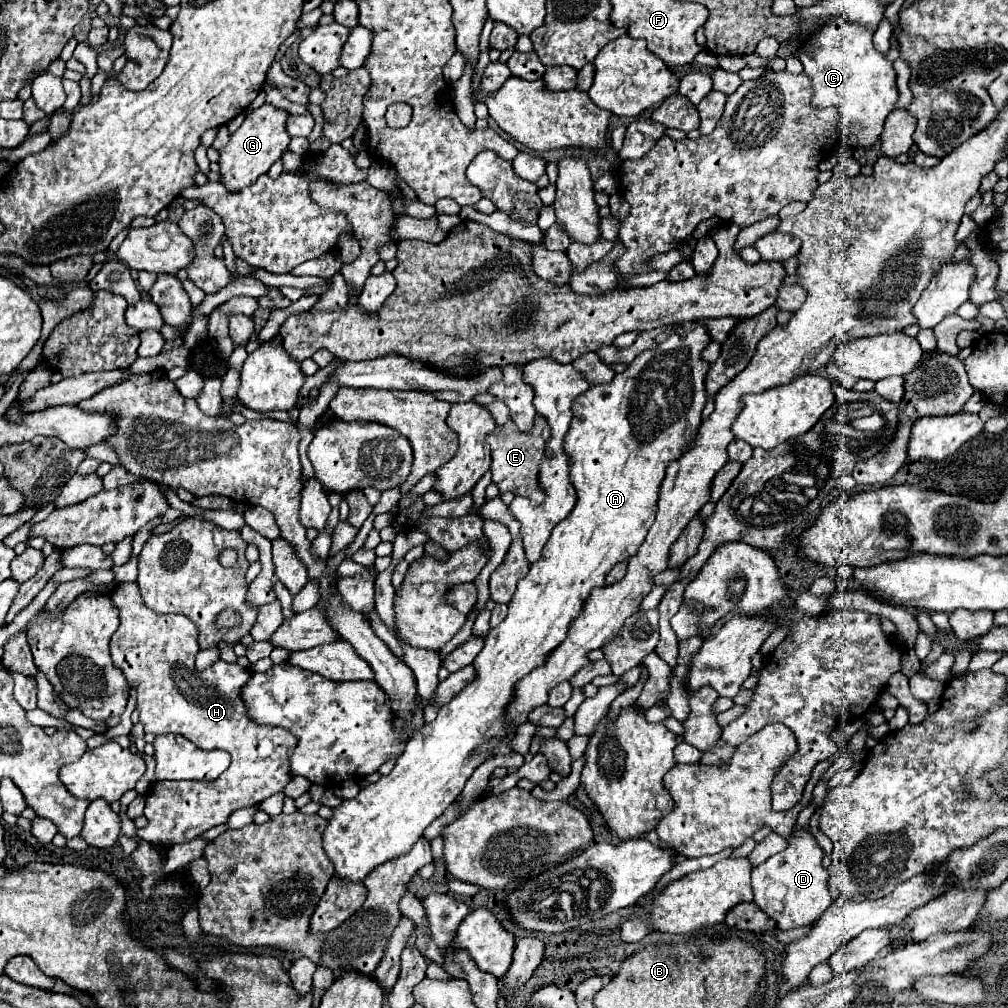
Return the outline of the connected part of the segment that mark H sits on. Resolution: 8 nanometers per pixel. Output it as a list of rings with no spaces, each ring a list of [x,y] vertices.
[[[122,582],[110,594],[112,604],[120,612],[120,628],[114,634],[110,644],[112,662],[120,668],[132,688],[136,688],[136,710],[140,712],[140,722],[144,724],[144,732],[150,734],[182,734],[198,748],[222,748],[232,756],[230,766],[222,776],[212,782],[206,780],[158,780],[146,794],[144,816],[148,818],[148,826],[138,830],[138,836],[146,842],[154,842],[160,846],[184,844],[202,832],[210,830],[216,824],[224,824],[234,810],[254,806],[256,802],[266,800],[268,796],[282,792],[290,782],[288,758],[294,752],[298,740],[282,728],[274,726],[258,726],[246,714],[244,702],[240,698],[240,686],[244,686],[250,678],[250,672],[238,664],[228,664],[218,660],[210,668],[198,672],[194,668],[194,656],[198,654],[198,626],[190,622],[190,618],[180,614],[154,614],[142,602],[138,594],[138,584]]]

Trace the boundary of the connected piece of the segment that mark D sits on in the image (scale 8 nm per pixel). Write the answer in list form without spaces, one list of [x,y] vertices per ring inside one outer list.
[[[796,826],[790,836],[786,836],[786,842],[786,850],[770,856],[766,862],[752,868],[754,902],[760,906],[760,910],[770,914],[778,930],[812,924],[832,904],[832,896],[826,884],[828,870],[822,866],[824,850],[812,836],[810,828]]]

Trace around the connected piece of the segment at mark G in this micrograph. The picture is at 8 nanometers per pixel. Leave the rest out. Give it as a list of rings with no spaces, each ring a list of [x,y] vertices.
[[[262,104],[260,108],[252,110],[242,126],[230,136],[230,142],[220,150],[220,174],[224,176],[224,186],[230,192],[238,192],[258,180],[258,176],[266,174],[270,166],[280,160],[280,156],[288,150],[290,134],[286,132],[286,120],[290,114],[282,108],[272,104]]]

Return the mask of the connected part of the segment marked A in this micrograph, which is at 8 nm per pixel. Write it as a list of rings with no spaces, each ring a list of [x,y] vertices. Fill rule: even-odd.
[[[688,322],[674,330],[666,330],[656,338],[656,348],[638,354],[638,358],[634,358],[622,374],[616,374],[612,382],[592,386],[574,400],[574,418],[568,434],[564,436],[564,448],[568,454],[570,480],[576,488],[578,502],[570,516],[554,526],[552,536],[544,546],[544,560],[534,562],[528,576],[518,582],[518,590],[508,604],[508,616],[504,622],[500,622],[496,628],[490,628],[484,648],[474,660],[476,680],[462,690],[462,694],[456,694],[452,702],[444,704],[434,722],[426,724],[422,730],[418,730],[418,734],[414,734],[388,776],[382,776],[378,782],[362,788],[356,798],[344,800],[338,808],[334,808],[334,816],[328,820],[322,840],[338,876],[348,880],[366,878],[366,874],[370,874],[382,862],[406,854],[422,836],[426,826],[442,816],[442,812],[462,792],[472,772],[484,762],[482,754],[476,752],[478,746],[492,736],[506,734],[504,706],[512,700],[516,680],[544,664],[548,652],[566,638],[570,620],[580,614],[590,590],[604,586],[606,572],[616,562],[628,560],[638,552],[650,526],[654,524],[654,502],[658,500],[658,486],[666,474],[666,468],[686,452],[686,446],[694,442],[694,436],[702,424],[700,412],[708,400],[704,388],[708,362],[702,358],[702,352],[710,342],[710,332],[702,322]],[[660,380],[674,380],[674,398],[670,398],[668,408],[656,408],[656,402],[650,402],[650,384]]]

